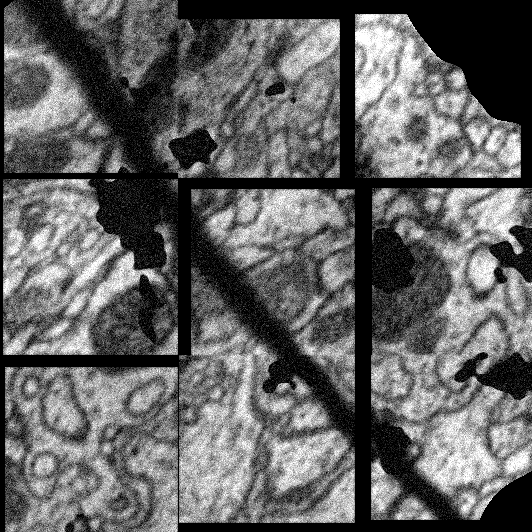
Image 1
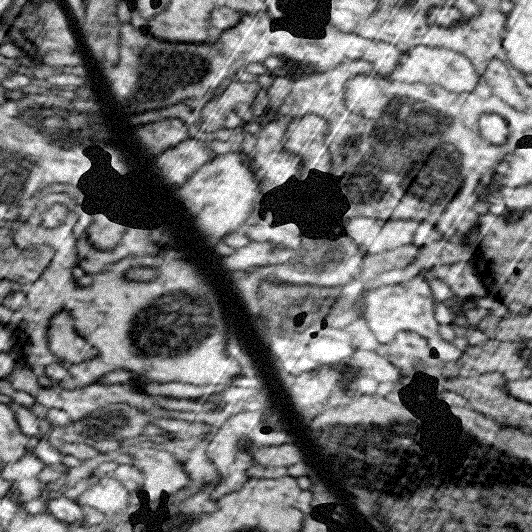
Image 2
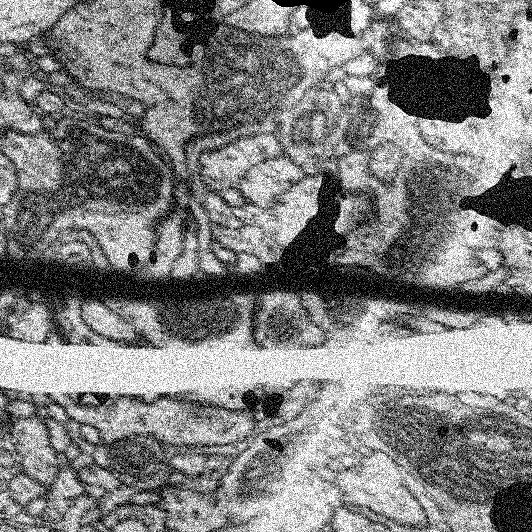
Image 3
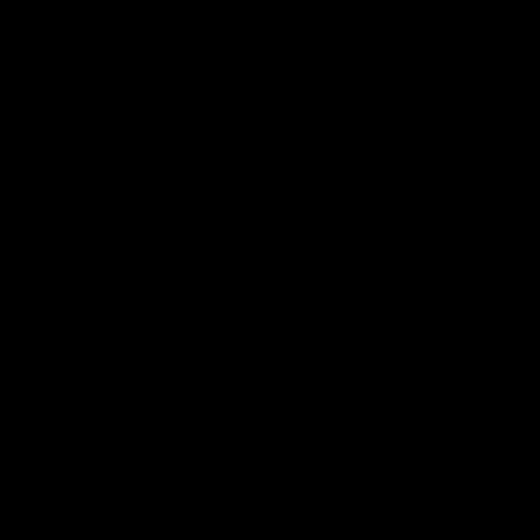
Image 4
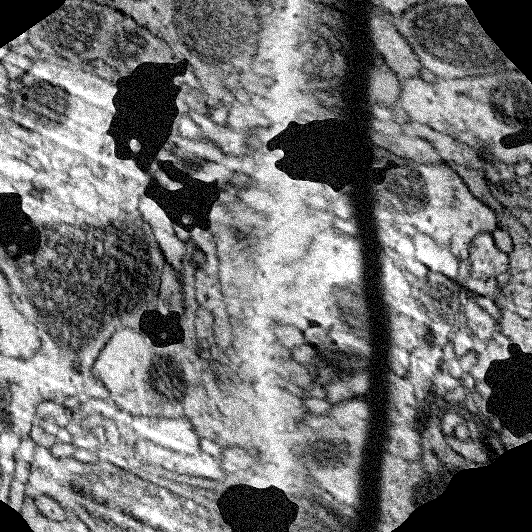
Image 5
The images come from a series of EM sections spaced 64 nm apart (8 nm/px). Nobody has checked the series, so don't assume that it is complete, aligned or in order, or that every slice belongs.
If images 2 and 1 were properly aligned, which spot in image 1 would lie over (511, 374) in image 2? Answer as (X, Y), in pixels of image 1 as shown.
(310, 76)

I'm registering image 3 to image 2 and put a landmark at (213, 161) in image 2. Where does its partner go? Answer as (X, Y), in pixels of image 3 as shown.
(298, 187)

